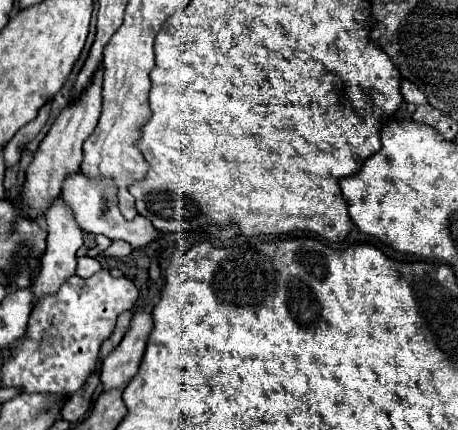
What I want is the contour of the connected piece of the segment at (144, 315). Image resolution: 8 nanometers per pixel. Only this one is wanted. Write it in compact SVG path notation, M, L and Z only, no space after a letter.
M138 308L132 316L132 324L126 336L122 338L118 348L114 348L102 362L100 380L106 390L124 386L136 376L152 326L152 312Z

